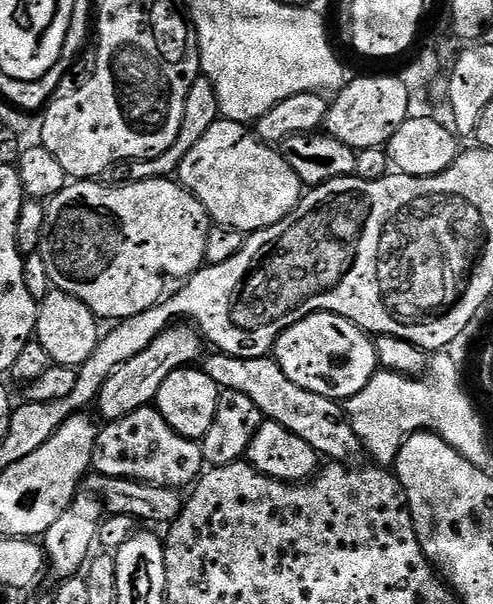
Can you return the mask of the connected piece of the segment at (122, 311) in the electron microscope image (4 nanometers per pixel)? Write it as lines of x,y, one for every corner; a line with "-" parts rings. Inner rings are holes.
156,178
153,180
137,180
134,182
126,182
120,188
106,188
105,185
99,184
98,179
93,180
76,180
68,183
65,188
60,190
53,197
55,203
55,225
50,225
49,231
46,233
45,239
41,245
41,253
48,268
48,276
50,283
54,285
58,291
69,292
75,296
85,306
89,306
89,310
100,321
118,322
129,318
133,314
141,314
145,310
149,310
157,303
164,299
165,293
168,291
167,283
170,280
186,281
188,276
199,271
205,264
205,242
208,234
211,233
213,221
207,215
205,206
201,206
199,199
184,188
182,184
171,178

